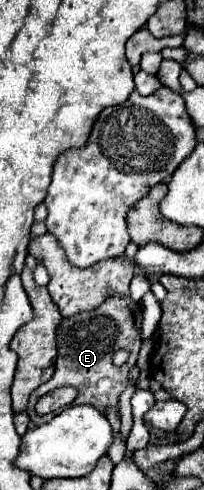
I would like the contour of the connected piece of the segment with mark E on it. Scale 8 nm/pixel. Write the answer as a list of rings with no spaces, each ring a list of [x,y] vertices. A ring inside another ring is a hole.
[[[108,298],[100,310],[76,314],[72,318],[62,318],[58,326],[58,358],[56,358],[56,372],[54,376],[38,386],[28,400],[28,416],[30,420],[40,426],[44,422],[51,420],[51,414],[38,416],[34,412],[36,400],[60,386],[74,386],[78,390],[78,396],[73,405],[89,404],[98,408],[100,412],[106,406],[118,406],[118,398],[128,386],[128,374],[132,370],[132,364],[136,364],[136,356],[140,350],[140,330],[142,330],[142,308],[138,304],[132,304],[130,298]],[[120,348],[130,350],[130,358],[126,366],[114,366],[112,364],[112,354]]]

